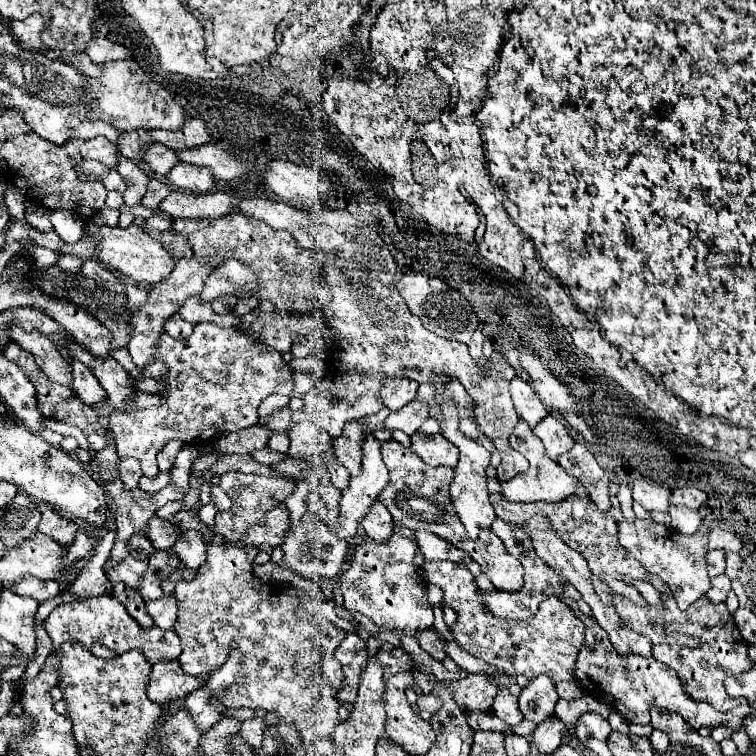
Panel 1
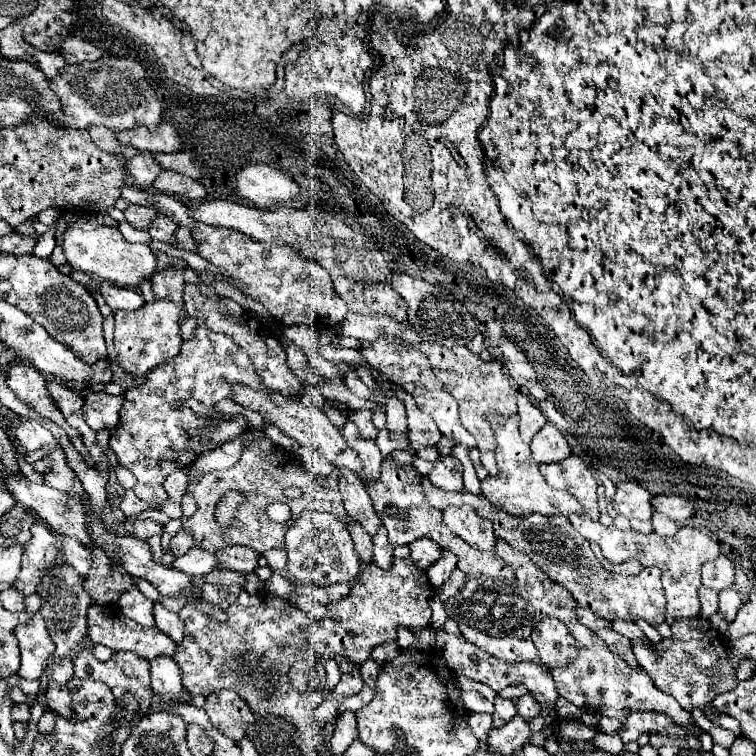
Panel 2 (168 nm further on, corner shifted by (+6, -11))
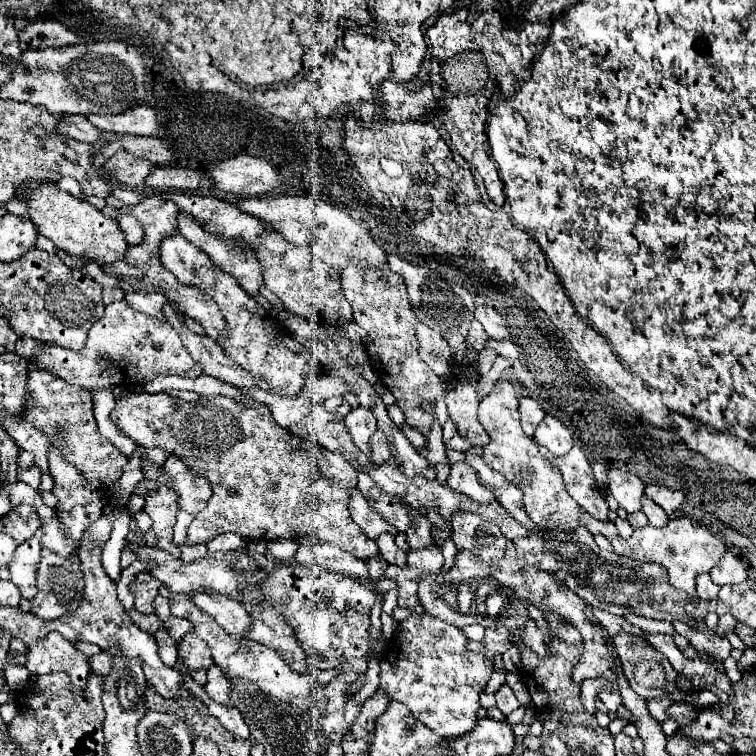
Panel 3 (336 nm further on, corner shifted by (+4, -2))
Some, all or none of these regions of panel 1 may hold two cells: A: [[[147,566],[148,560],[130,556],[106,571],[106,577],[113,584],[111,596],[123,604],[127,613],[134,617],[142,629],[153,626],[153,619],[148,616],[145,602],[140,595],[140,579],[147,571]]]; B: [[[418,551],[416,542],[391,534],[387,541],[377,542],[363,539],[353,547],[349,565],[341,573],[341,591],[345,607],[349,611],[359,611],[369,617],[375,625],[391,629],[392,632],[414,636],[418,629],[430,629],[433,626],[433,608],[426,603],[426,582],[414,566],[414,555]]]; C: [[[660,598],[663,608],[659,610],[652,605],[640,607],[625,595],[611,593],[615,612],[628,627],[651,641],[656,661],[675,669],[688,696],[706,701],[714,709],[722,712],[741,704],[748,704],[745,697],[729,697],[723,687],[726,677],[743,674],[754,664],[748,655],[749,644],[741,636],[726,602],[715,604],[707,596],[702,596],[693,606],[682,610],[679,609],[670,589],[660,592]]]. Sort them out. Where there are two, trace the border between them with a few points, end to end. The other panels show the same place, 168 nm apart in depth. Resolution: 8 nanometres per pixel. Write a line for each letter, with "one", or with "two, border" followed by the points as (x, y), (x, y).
A: two, border (113, 584), (115, 582), (122, 582), (139, 592)
B: one
C: one

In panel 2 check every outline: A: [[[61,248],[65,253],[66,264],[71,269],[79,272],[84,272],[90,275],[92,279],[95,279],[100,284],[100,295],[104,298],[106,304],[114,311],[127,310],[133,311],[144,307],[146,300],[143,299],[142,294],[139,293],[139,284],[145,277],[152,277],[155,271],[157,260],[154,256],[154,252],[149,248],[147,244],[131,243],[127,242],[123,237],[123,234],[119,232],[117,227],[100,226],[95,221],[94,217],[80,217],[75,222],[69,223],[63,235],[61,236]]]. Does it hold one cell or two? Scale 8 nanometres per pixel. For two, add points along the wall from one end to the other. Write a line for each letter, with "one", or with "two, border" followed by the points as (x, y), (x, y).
A: two, border (99, 282), (101, 280), (109, 281), (114, 285), (136, 289)

